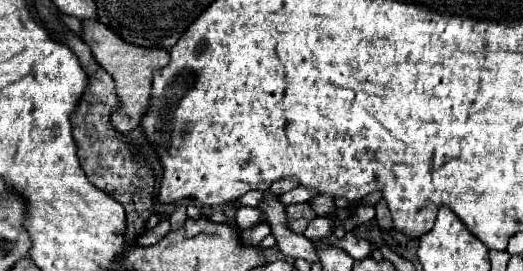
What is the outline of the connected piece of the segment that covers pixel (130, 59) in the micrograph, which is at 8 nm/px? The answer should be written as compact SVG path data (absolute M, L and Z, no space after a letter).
M84 19L82 21L82 41L88 47L92 43L92 55L96 59L96 63L102 65L102 69L108 75L112 75L112 79L114 79L118 109L110 117L112 127L116 131L122 131L122 133L136 129L144 111L146 111L146 107L148 107L152 75L154 75L156 69L162 69L168 63L168 51L164 51L164 49L144 49L144 47L130 45L130 43L118 39L118 35L114 35L114 31L110 31L106 25L102 25L96 19Z

